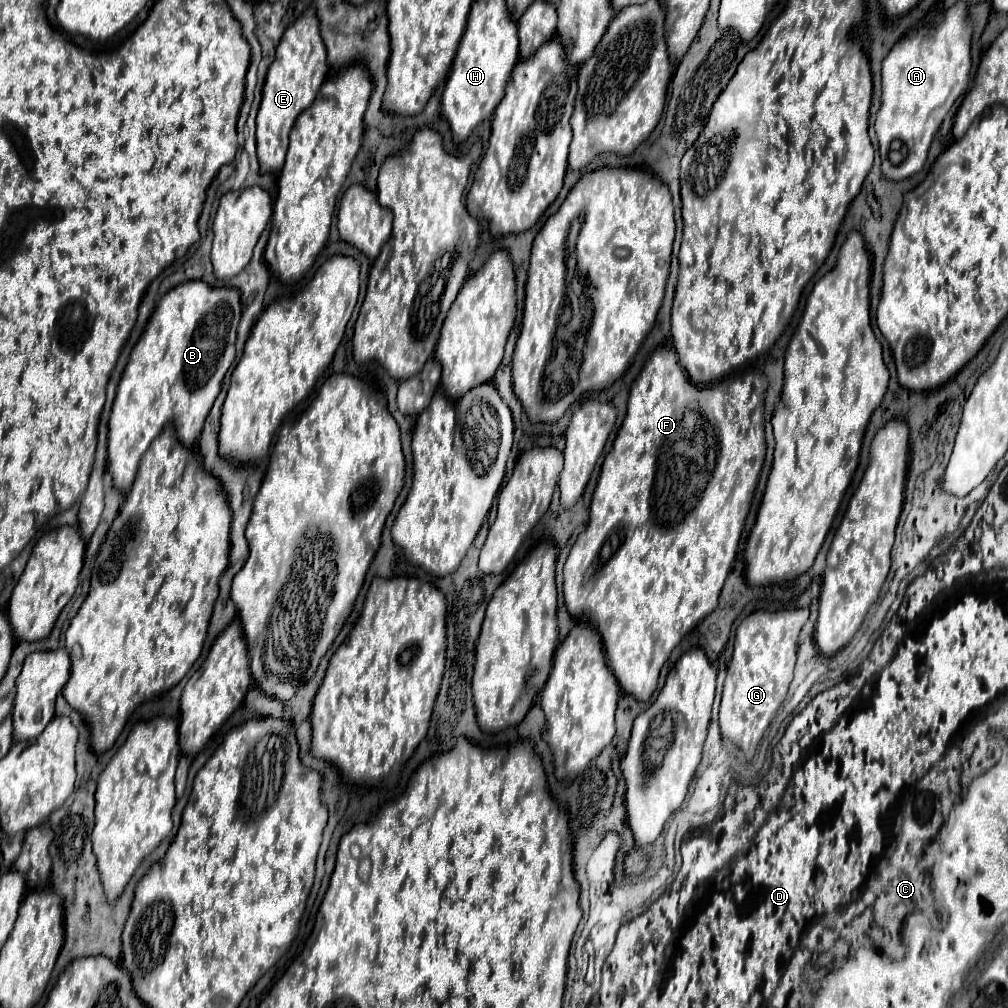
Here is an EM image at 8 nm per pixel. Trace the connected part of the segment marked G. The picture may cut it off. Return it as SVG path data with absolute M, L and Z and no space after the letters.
M809 608L762 609L749 614L735 632L735 650L723 686L719 724L721 734L739 746L747 758L753 758L763 732L785 700L797 658L797 636L807 618Z

